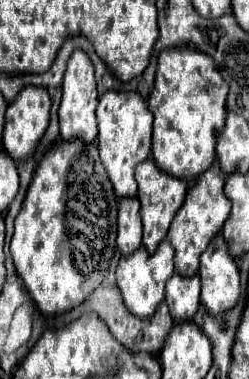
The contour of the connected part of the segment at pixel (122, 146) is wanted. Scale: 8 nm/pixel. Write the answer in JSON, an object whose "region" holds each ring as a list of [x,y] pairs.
{"region":[[[108,91],[98,101],[98,149],[102,155],[102,165],[106,167],[114,191],[118,197],[134,197],[136,195],[136,181],[134,181],[134,167],[142,163],[150,155],[150,141],[152,141],[152,113],[140,93],[128,91]]]}

